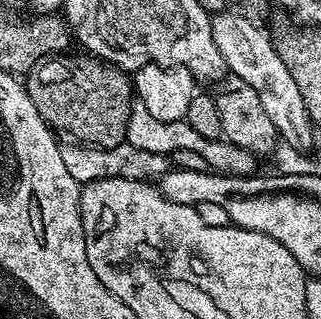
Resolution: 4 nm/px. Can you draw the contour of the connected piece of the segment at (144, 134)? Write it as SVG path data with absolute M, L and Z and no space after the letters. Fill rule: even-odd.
M134 101L133 110L129 113L129 123L125 129L125 141L130 142L135 148L143 148L146 152L159 152L166 156L172 156L177 150L190 150L199 152L207 164L214 171L230 176L253 176L258 173L257 162L258 155L247 152L235 144L224 141L221 138L204 138L191 128L191 124L184 120L155 120L143 104Z

